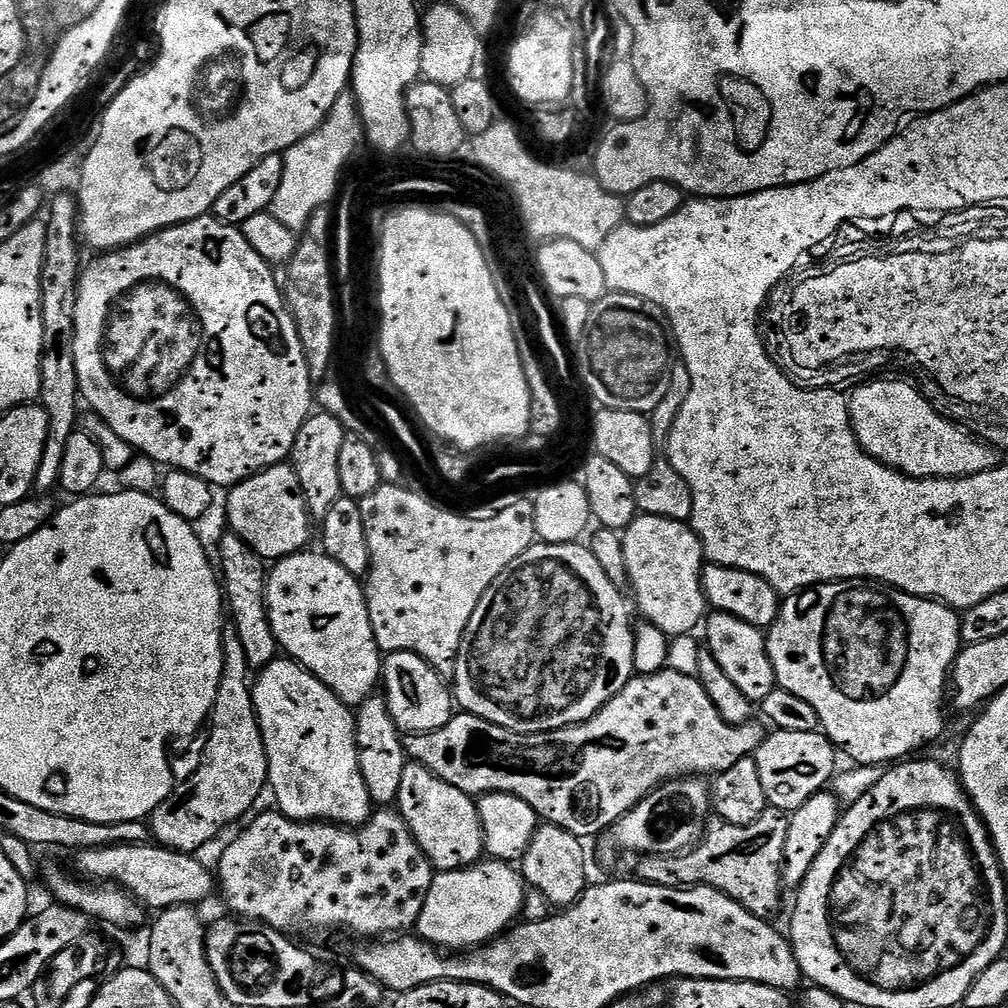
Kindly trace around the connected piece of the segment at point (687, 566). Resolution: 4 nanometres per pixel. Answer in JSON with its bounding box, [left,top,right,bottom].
[623,515,706,638]

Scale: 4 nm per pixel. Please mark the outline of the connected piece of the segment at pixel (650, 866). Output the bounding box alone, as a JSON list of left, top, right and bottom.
[635,810,788,918]

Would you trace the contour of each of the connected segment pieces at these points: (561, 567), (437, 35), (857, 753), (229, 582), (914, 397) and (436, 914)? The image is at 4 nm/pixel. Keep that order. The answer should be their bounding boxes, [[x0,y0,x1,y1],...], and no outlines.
[[454,542,635,736],[420,2,481,89],[766,580,962,766],[216,530,278,670],[846,379,1001,479],[415,858,526,950]]

